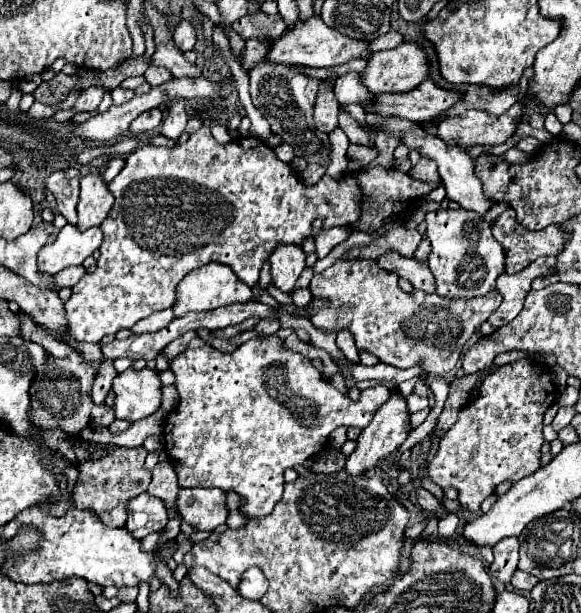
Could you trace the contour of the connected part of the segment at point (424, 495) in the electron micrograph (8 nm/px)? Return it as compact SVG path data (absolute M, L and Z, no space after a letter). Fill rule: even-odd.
M416 488L416 502L418 502L424 510L428 510L428 512L436 512L436 516L440 516L440 518L446 516L446 512L442 512L438 500L436 500L428 490L424 490L424 488Z

